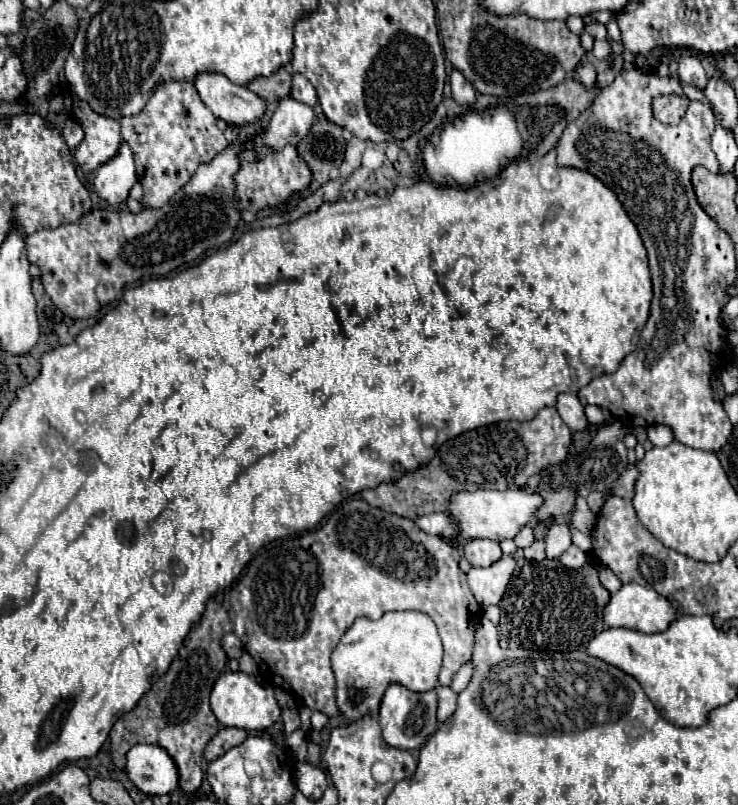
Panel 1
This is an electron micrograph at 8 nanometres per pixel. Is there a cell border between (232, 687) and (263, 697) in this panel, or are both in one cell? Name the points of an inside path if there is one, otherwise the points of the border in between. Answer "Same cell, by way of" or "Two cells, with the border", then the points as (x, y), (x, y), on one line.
Same cell, by way of (249, 682)

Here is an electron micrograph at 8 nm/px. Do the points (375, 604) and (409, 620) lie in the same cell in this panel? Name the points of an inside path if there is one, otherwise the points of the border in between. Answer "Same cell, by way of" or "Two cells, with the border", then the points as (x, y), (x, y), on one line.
Two cells, with the border (338, 644), (357, 618), (363, 617), (369, 618), (369, 620), (378, 620), (388, 611), (416, 610), (428, 614), (437, 625), (444, 648), (442, 664)

